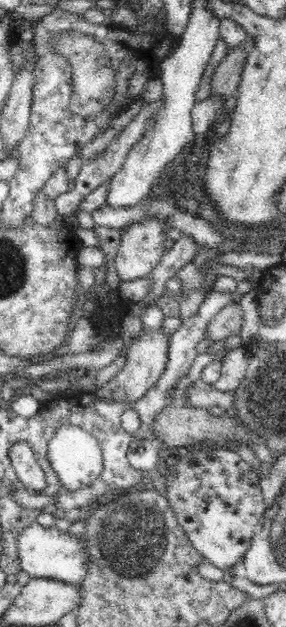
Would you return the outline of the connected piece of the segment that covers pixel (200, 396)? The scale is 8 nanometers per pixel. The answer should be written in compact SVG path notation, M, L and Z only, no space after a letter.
M202 379L193 382L188 388L188 403L194 408L209 409L217 405L226 412L232 412L235 403L234 391L219 391Z

